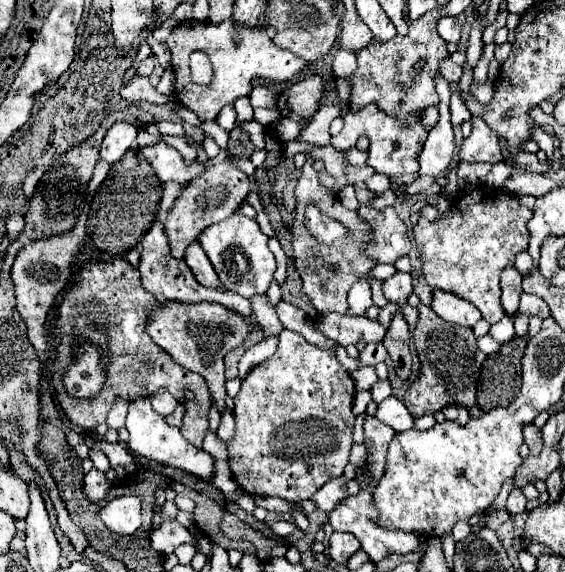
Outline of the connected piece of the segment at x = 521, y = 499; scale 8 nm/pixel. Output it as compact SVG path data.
M513 488L509 498L507 498L507 506L505 508L511 514L521 514L521 512L525 512L525 504L527 504L527 498L525 498L523 490L521 488Z

